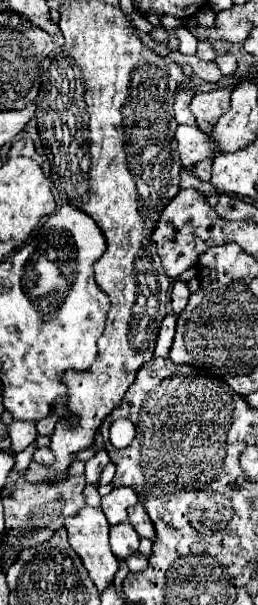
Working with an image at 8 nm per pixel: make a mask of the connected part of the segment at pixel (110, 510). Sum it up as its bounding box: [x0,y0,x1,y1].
[101,486,139,524]

